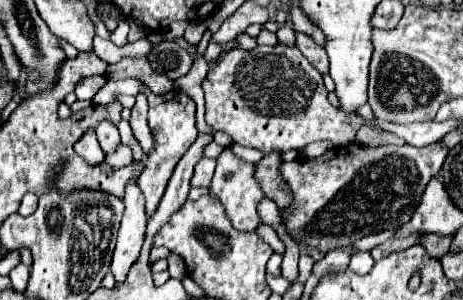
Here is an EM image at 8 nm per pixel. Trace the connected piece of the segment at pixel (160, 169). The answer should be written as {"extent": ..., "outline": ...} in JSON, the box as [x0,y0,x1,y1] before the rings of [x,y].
{"extent":[139,89,197,219],"outline":[[[145,89],[145,95],[149,99],[149,127],[155,137],[155,151],[147,153],[145,161],[145,171],[141,173],[139,189],[145,197],[145,215],[151,219],[151,215],[157,211],[159,201],[167,189],[167,179],[171,177],[171,171],[175,169],[175,163],[183,157],[183,151],[191,147],[197,139],[197,129],[195,129],[195,101],[191,101],[185,93],[173,89],[165,95],[153,95],[149,89]]]}

